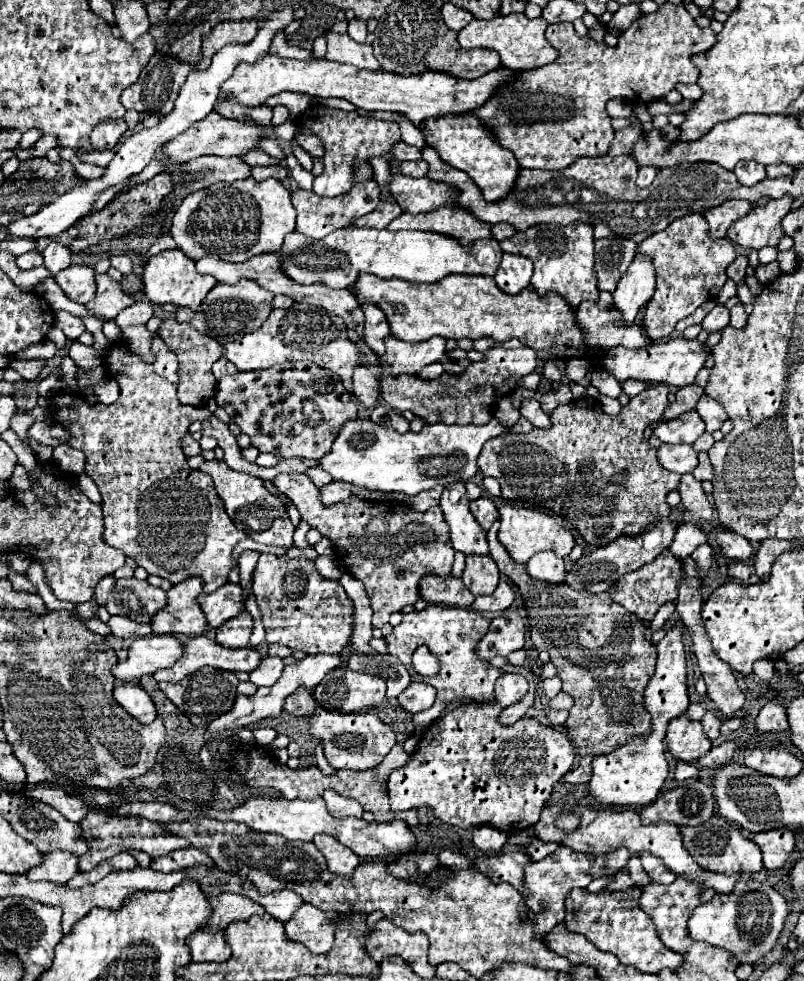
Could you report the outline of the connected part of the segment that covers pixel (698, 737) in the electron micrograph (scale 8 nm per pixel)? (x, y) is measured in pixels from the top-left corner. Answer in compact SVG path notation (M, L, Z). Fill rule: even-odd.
M680 715L668 723L666 731L668 751L680 761L696 761L712 749L712 741L704 735L700 721L692 721L688 715Z

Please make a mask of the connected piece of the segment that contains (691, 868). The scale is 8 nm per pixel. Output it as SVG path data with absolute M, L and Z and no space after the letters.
M560 803L551 807L544 808L541 812L540 821L534 825L536 837L540 841L546 843L560 843L566 845L574 851L580 853L590 853L590 855L604 855L604 853L612 853L618 847L626 847L630 849L632 855L640 855L642 851L650 851L652 855L656 855L658 859L662 859L666 863L666 867L676 873L676 875L684 875L688 879L694 879L702 885L712 887L716 893L720 895L728 895L734 887L734 883L740 879L740 875L720 875L720 873L712 873L712 871L704 871L694 859L692 855L684 849L682 845L682 835L678 831L676 825L672 823L652 823L652 825L642 825L640 817L636 811L632 809L594 809L588 805L576 805L574 811L582 817L580 827L574 833L564 833L554 825L556 816L564 811L571 810L569 805L560 805Z

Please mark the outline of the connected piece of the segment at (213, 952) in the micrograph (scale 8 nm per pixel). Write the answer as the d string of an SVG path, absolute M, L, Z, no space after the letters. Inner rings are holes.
M196 931L186 939L192 961L224 963L230 957L230 945L224 939L224 933L204 933Z

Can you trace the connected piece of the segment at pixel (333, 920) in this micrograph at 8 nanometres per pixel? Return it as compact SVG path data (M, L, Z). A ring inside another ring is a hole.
M302 903L300 909L285 924L285 933L294 943L302 943L310 953L322 955L334 943L334 929L340 915L336 911L322 911L314 905Z

